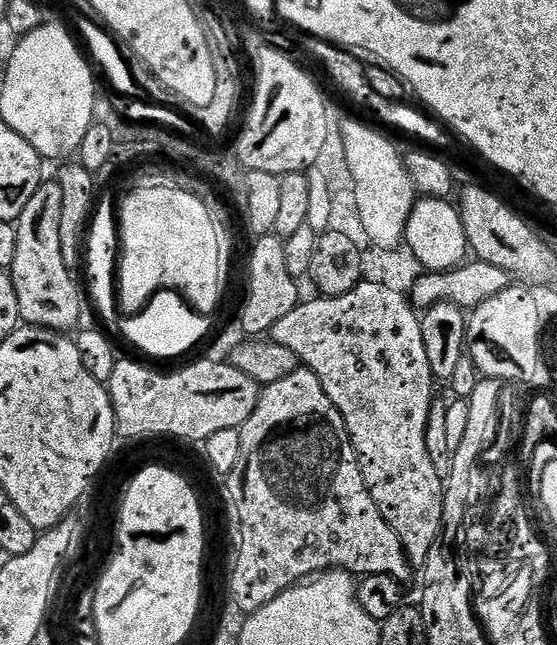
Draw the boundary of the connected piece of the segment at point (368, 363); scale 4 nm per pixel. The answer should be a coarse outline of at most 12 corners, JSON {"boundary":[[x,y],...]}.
{"boundary":[[361,282],[270,331],[346,422],[374,506],[426,564],[426,448],[421,313]]}

